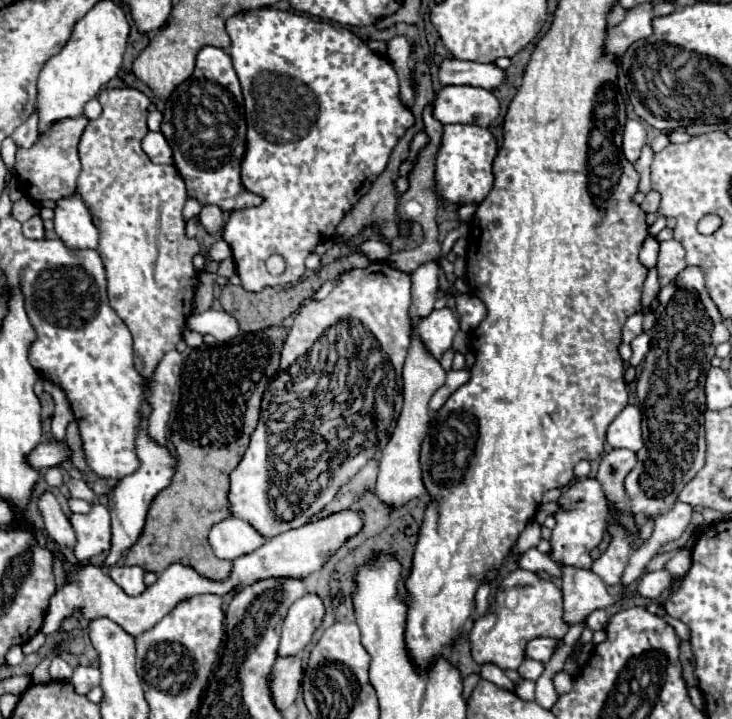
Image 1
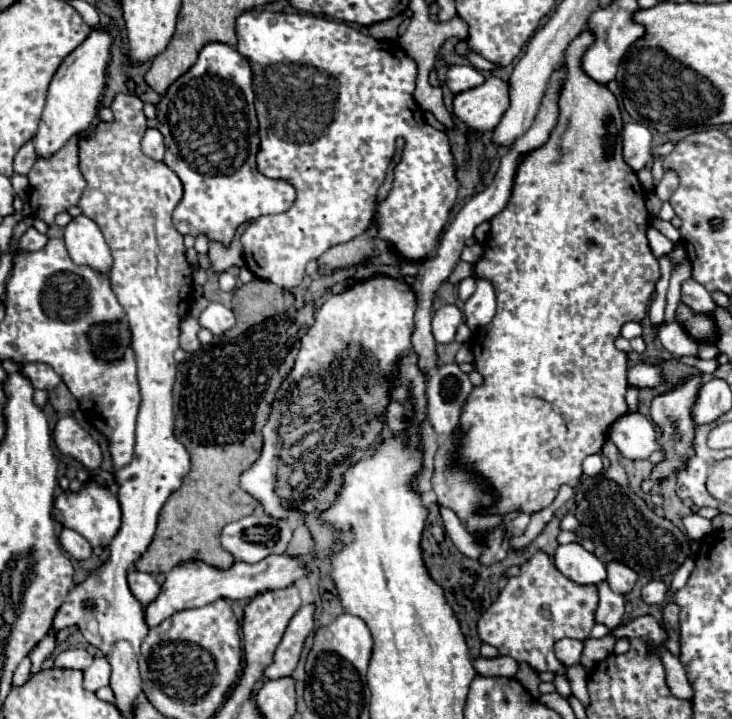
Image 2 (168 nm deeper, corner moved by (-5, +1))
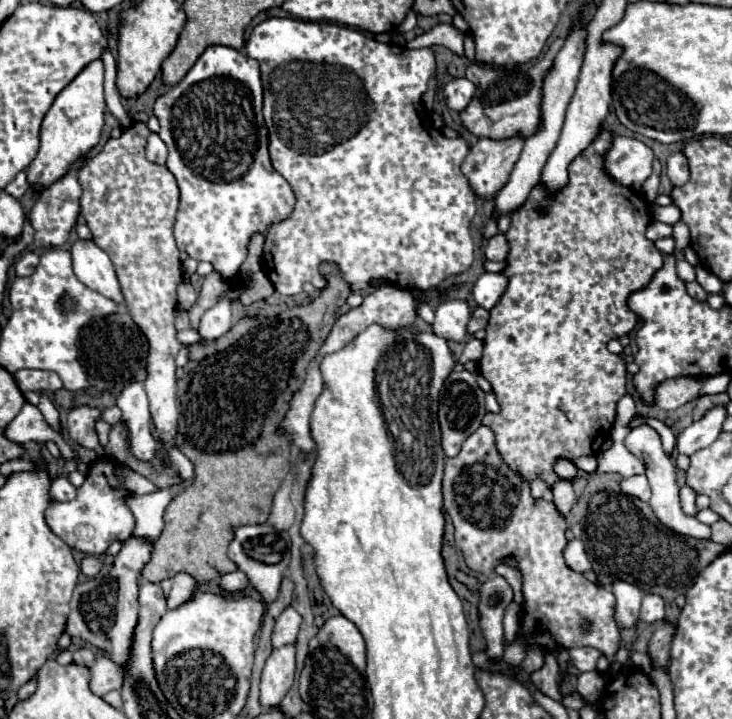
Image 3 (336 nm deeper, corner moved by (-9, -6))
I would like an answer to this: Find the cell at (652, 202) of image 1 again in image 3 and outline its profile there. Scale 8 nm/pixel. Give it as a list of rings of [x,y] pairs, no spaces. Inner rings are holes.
[[[675,153],[667,159],[667,175],[673,187],[683,187],[689,181],[689,165],[683,153]]]

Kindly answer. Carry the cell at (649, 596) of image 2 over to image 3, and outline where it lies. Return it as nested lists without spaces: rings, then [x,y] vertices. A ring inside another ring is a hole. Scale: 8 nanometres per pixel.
[[[655,593],[645,595],[643,597],[643,603],[641,603],[639,619],[647,621],[647,623],[665,619],[665,601],[663,601],[663,597],[661,595],[655,595]]]

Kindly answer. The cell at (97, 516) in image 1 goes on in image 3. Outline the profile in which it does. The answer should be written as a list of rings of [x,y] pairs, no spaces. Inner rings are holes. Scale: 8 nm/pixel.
[[[99,459],[91,465],[85,483],[77,489],[77,497],[71,503],[49,503],[45,519],[49,529],[63,539],[71,549],[87,555],[103,555],[113,541],[127,539],[135,529],[135,517],[125,505],[127,491],[115,477],[115,463],[111,459]]]

